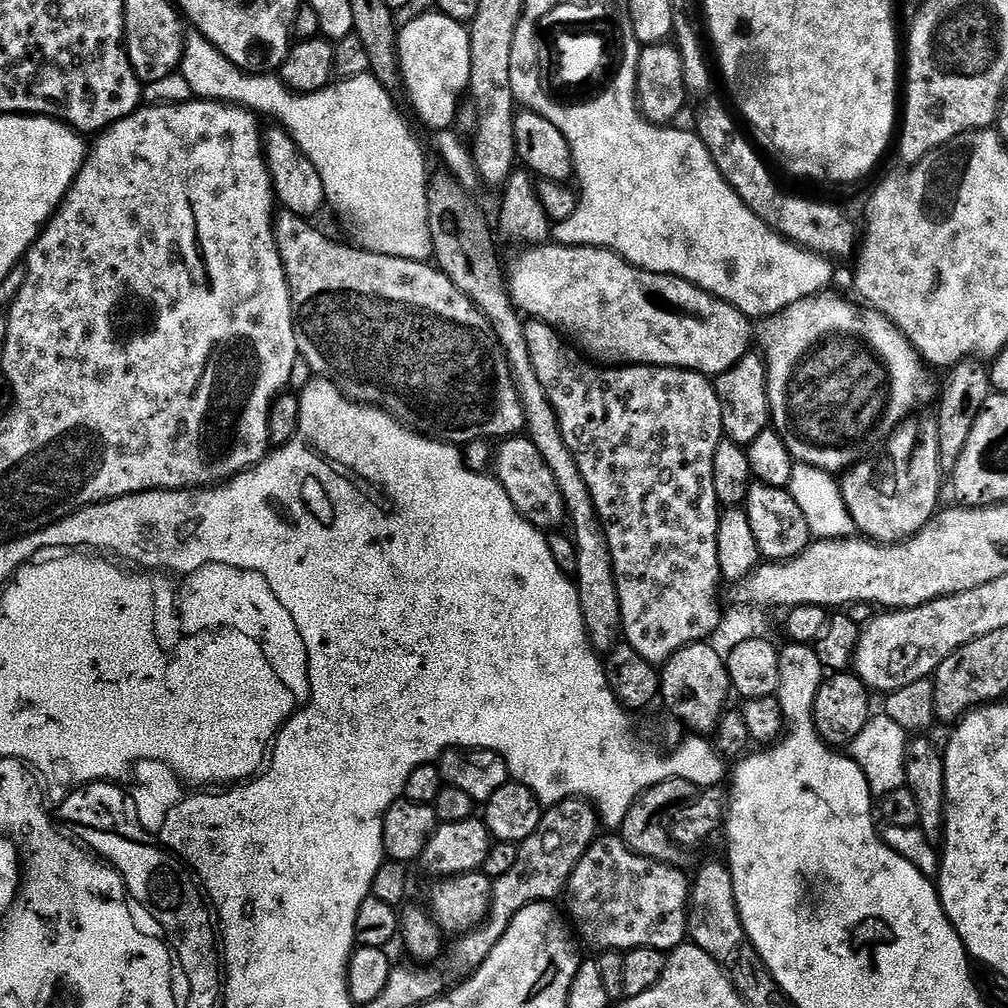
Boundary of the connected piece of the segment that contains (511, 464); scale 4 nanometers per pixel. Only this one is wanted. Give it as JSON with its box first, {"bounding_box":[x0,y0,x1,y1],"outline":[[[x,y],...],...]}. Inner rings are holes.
{"bounding_box":[494,434,568,530],"outline":[[[517,434],[499,441],[500,449],[494,452],[495,479],[506,490],[510,502],[535,528],[541,530],[556,530],[565,523],[568,511],[562,498],[562,490],[558,490],[558,482],[554,482],[554,474],[550,474],[550,466],[546,466],[546,458],[534,446],[527,435]],[[552,528],[552,529],[548,529]]]}

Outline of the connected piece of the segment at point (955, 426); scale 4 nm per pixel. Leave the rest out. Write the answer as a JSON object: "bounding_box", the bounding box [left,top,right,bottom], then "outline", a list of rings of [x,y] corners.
{"bounding_box":[934,357,992,474],"outline":[[[969,357],[954,364],[943,382],[938,404],[938,418],[934,421],[939,440],[939,464],[941,473],[950,474],[961,456],[962,447],[969,438],[973,422],[982,406],[992,395],[991,375],[987,365],[978,358]]]}

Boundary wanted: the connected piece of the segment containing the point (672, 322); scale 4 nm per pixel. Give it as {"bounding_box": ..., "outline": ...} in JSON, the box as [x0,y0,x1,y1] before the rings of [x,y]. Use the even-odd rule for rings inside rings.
{"bounding_box":[506,242,754,374],"outline":[[[545,242],[539,246],[528,246],[524,252],[512,264],[512,273],[507,273],[506,287],[513,304],[525,317],[535,318],[550,325],[557,332],[563,334],[587,359],[601,366],[616,366],[623,362],[629,364],[654,364],[657,368],[689,368],[692,372],[705,374],[719,374],[741,363],[748,352],[748,347],[754,344],[754,324],[749,317],[725,300],[719,300],[717,296],[704,292],[696,284],[689,280],[683,280],[680,276],[663,276],[661,272],[647,272],[644,268],[635,268],[627,260],[617,256],[615,252],[607,248],[590,248],[587,246],[569,246],[559,242]]]}

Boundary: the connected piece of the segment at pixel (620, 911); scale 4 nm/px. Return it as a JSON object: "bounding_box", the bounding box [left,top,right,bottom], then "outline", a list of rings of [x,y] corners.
{"bounding_box":[566,834,690,954],"outline":[[[604,834],[593,840],[586,854],[568,879],[566,897],[571,923],[593,944],[597,950],[626,953],[635,948],[653,948],[665,954],[685,943],[689,935],[688,910],[690,895],[690,876],[680,868],[671,868],[671,863],[650,856],[640,856],[633,852],[623,839],[616,834]]]}

